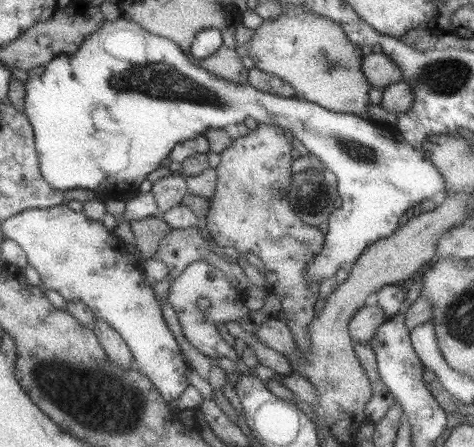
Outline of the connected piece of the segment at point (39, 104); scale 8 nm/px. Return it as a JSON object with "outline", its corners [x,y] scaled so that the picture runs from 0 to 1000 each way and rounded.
{"outline":[[[247,40],[245,47],[219,47],[211,56],[211,65],[205,65],[200,74],[184,81],[177,94],[162,107],[156,121],[122,123],[108,132],[97,145],[93,157],[82,172],[72,177],[57,177],[51,186],[51,230],[46,253],[63,273],[65,286],[70,289],[70,309],[74,315],[74,333],[82,356],[82,378],[86,394],[93,405],[122,423],[127,427],[143,427],[143,423],[188,423],[190,427],[207,427],[219,418],[219,432],[228,427],[287,427],[293,412],[308,400],[308,391],[319,383],[325,383],[338,360],[352,351],[359,336],[373,322],[395,311],[409,311],[414,304],[428,300],[439,289],[460,289],[477,284],[477,280],[494,280],[496,275],[511,275],[519,264],[534,266],[542,277],[557,275],[557,280],[582,280],[599,293],[612,293],[618,300],[620,311],[629,311],[633,320],[648,333],[652,342],[658,342],[662,351],[669,351],[709,396],[709,427],[717,441],[717,465],[705,468],[696,474],[694,490],[690,492],[692,510],[684,526],[684,544],[679,544],[677,566],[662,575],[662,582],[654,584],[641,602],[646,613],[646,631],[662,631],[662,626],[675,629],[692,624],[705,617],[709,604],[717,597],[736,600],[745,593],[753,577],[770,562],[770,557],[787,546],[793,537],[806,535],[808,530],[821,528],[842,510],[840,488],[857,477],[857,468],[873,463],[880,454],[888,454],[890,447],[911,441],[926,427],[939,427],[937,400],[932,391],[924,387],[924,378],[911,369],[911,360],[895,347],[890,333],[873,333],[869,324],[861,320],[848,320],[848,315],[835,315],[823,295],[810,291],[810,282],[804,277],[791,277],[783,271],[762,266],[745,255],[734,253],[707,253],[681,244],[665,230],[635,224],[624,217],[591,217],[574,213],[536,199],[527,188],[498,188],[498,183],[483,183],[473,179],[466,170],[456,170],[439,161],[439,157],[414,148],[409,132],[392,123],[388,112],[380,112],[380,105],[333,78],[312,74],[306,65],[300,65],[295,56],[283,51],[278,45],[266,45],[259,40]]]}

